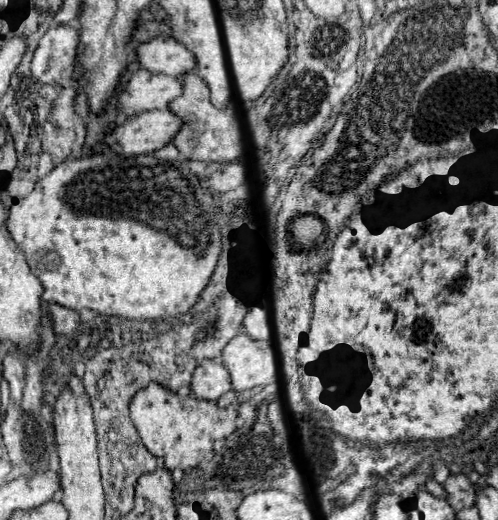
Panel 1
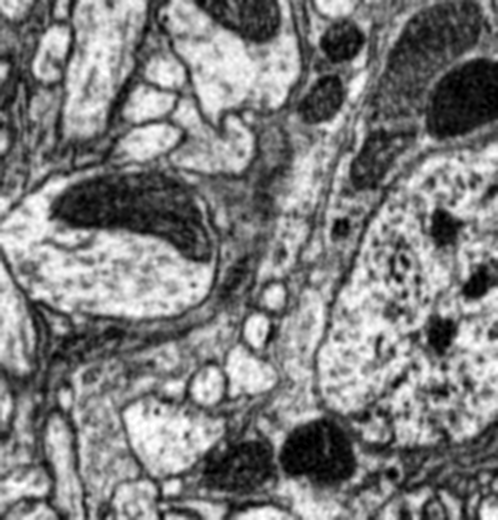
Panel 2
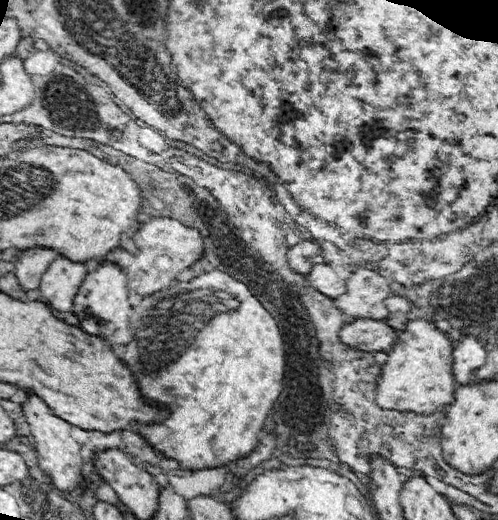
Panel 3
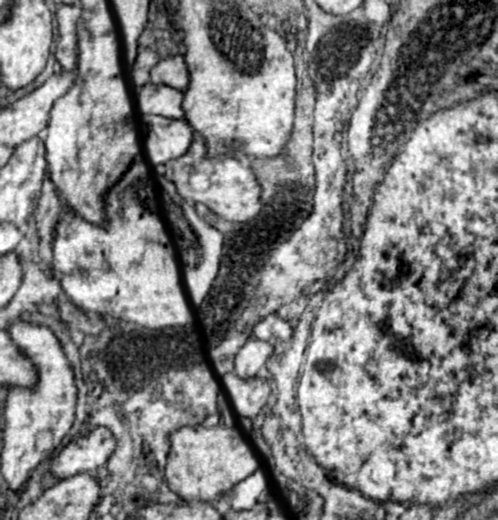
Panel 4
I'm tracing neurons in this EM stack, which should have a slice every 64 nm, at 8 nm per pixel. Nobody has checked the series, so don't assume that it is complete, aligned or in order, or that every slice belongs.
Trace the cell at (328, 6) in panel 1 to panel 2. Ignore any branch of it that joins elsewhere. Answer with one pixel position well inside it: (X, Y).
(339, 1)

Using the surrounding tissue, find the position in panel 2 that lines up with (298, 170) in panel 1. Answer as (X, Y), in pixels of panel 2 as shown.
(332, 167)

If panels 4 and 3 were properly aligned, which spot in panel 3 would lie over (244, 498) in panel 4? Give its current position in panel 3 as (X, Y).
(473, 350)

